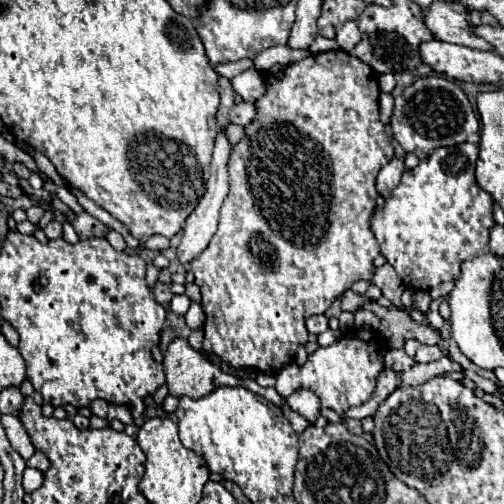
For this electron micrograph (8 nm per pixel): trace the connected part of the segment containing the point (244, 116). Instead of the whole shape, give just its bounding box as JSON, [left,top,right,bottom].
[230,102,256,126]

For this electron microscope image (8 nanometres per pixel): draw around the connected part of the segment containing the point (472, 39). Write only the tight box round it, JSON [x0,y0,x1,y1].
[424,2,494,52]

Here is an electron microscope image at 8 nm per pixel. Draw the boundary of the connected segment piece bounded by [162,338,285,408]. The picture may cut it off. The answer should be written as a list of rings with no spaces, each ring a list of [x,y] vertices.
[[[176,338],[172,340],[172,344],[168,346],[166,354],[164,354],[164,374],[166,374],[166,384],[168,384],[168,392],[170,396],[190,396],[192,400],[198,400],[210,392],[214,392],[214,388],[222,388],[222,386],[242,386],[251,390],[252,392],[263,396],[269,402],[281,408],[285,403],[285,399],[282,398],[275,390],[274,387],[263,388],[259,386],[253,379],[240,379],[232,374],[226,374],[222,372],[216,364],[212,364],[210,360],[206,360],[200,352],[196,352],[194,348],[190,348],[190,344],[184,340],[184,338]]]

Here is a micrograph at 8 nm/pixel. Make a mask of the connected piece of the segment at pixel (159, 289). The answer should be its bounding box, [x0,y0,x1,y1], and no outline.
[153,281,174,306]

